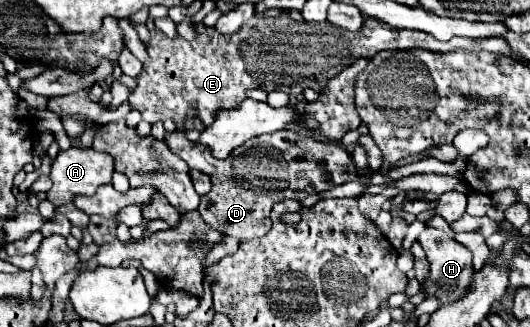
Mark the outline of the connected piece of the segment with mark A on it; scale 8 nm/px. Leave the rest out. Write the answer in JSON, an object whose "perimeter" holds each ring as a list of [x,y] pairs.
{"perimeter":[[[70,147],[68,151],[60,151],[52,163],[50,179],[54,181],[54,185],[46,193],[46,199],[52,205],[66,205],[76,195],[94,195],[100,185],[110,183],[112,171],[114,171],[114,159],[106,153],[100,153],[94,149],[82,149],[82,147]]]}

